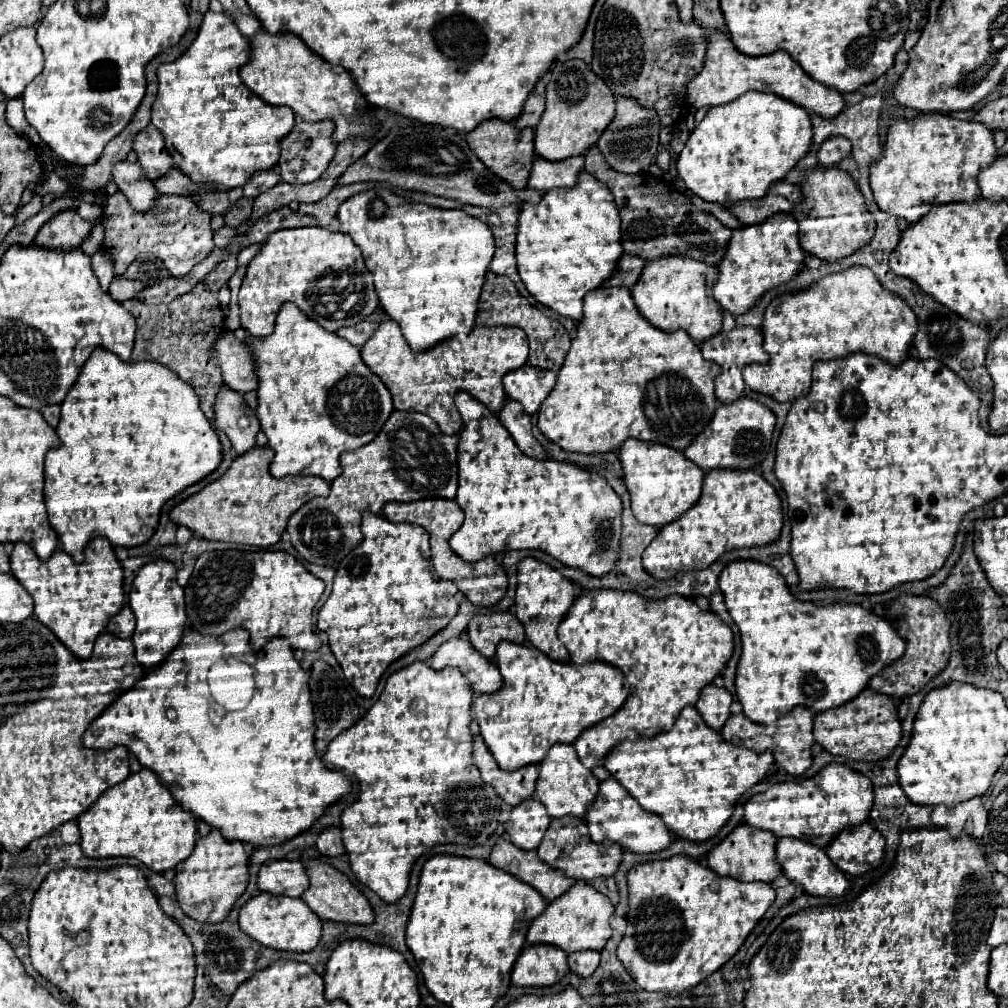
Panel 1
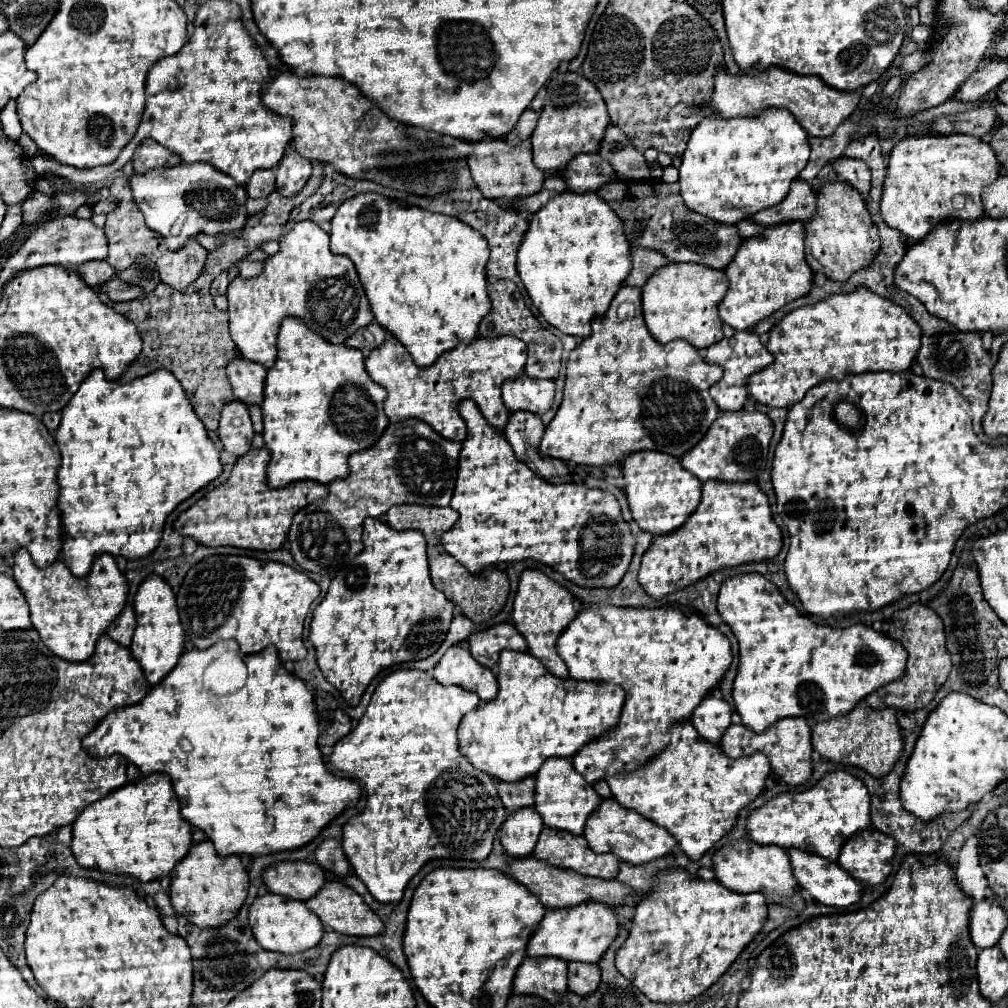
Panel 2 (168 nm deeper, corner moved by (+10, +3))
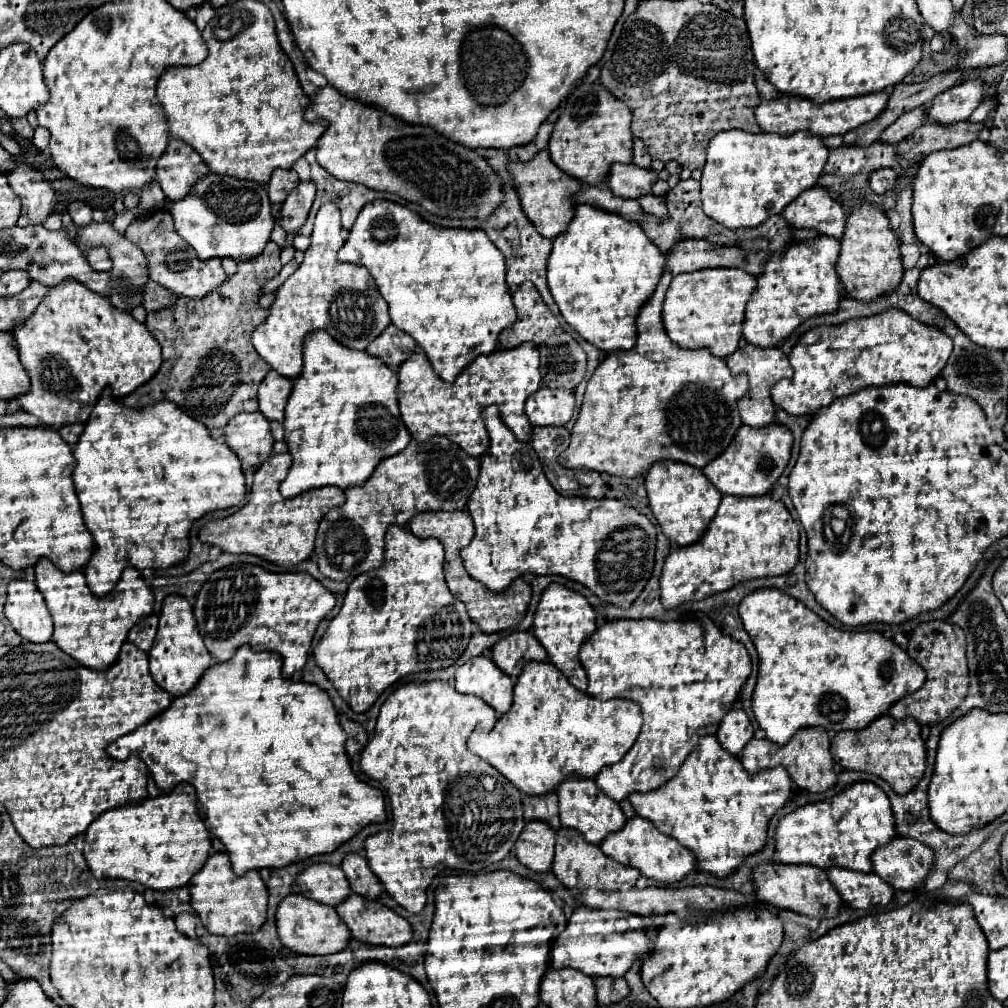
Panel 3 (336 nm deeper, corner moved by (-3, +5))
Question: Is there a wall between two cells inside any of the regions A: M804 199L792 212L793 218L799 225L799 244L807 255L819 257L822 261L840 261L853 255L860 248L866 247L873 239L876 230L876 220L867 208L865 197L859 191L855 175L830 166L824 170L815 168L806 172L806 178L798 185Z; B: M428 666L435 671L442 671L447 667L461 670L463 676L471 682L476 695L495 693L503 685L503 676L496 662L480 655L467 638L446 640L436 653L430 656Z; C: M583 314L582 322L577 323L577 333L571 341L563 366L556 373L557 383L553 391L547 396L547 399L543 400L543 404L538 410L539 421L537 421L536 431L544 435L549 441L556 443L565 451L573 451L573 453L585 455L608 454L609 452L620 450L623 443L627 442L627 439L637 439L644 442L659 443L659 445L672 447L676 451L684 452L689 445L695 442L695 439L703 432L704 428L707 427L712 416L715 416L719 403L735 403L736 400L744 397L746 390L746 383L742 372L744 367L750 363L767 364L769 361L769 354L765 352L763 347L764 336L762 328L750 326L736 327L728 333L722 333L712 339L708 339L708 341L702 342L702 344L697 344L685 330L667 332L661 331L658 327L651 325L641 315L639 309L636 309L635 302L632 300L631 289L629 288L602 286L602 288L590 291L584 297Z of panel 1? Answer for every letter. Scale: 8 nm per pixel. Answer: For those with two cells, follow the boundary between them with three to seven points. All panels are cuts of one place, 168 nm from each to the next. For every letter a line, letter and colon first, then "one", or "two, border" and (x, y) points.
A: one
B: one
C: two, border (700, 344), (701, 354), (714, 362), (720, 370), (714, 378), (714, 392), (719, 402)

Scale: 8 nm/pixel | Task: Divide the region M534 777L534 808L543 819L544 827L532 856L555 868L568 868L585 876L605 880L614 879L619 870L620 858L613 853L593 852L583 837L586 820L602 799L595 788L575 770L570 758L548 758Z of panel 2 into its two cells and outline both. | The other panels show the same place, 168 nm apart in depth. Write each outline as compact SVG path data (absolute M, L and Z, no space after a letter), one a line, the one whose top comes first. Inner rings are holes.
M548 758L534 777L536 781L534 808L543 819L544 826L583 835L586 820L597 809L602 797L575 770L570 758Z
M544 826L541 830L532 856L537 858L537 860L542 860L542 863L555 866L555 868L568 868L585 876L605 880L615 878L620 864L620 858L614 856L613 853L599 854L593 852L583 835L575 835L572 832L566 832L566 830L557 828L548 828L548 826Z

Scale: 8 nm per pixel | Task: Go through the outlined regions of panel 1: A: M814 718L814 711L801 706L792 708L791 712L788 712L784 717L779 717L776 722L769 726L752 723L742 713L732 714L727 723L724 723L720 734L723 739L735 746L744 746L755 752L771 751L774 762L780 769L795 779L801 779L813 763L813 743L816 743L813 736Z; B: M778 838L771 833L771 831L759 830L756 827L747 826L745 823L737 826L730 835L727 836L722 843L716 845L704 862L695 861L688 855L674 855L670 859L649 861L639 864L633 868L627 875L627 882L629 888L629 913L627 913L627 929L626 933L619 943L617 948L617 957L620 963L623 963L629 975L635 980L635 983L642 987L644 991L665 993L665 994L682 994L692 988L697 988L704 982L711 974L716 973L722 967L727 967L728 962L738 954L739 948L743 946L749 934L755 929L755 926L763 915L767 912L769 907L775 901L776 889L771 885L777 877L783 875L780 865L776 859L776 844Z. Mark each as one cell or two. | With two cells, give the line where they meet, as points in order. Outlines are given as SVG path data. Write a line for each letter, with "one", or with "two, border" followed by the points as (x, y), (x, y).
A: one
B: two, border (703, 862), (723, 876), (731, 876), (744, 881), (761, 880), (770, 884)

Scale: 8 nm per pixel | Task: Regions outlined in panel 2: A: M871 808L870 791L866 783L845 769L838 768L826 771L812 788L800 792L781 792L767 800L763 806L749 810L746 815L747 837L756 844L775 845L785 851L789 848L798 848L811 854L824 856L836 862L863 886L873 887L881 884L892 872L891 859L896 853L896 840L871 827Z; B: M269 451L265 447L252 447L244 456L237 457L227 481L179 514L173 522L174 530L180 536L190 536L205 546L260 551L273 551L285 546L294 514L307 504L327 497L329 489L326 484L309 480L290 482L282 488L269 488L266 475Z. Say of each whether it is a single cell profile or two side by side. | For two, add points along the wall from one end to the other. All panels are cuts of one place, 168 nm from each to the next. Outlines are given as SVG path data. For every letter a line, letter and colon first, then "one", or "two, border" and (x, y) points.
A: two, border (870, 826), (858, 829), (840, 846), (836, 861)
B: one

